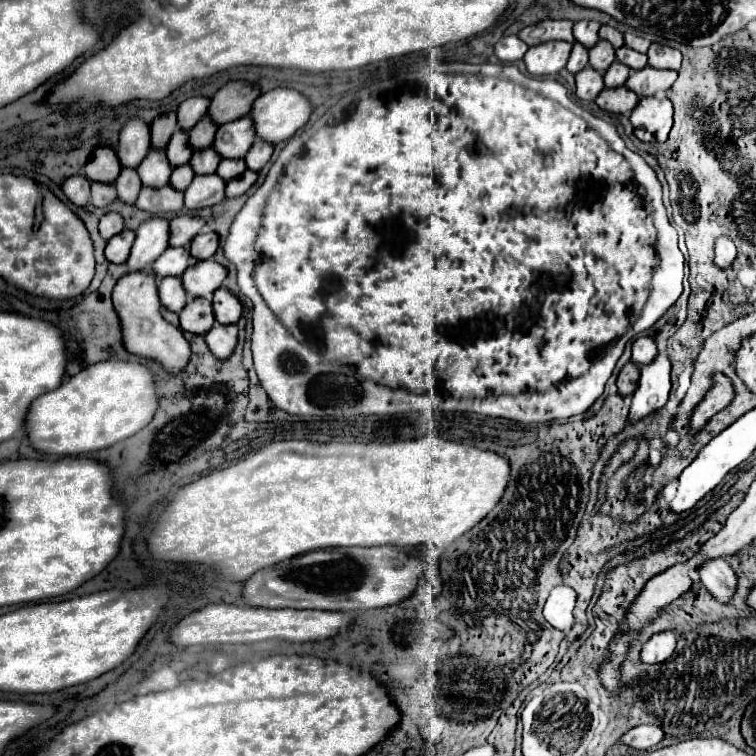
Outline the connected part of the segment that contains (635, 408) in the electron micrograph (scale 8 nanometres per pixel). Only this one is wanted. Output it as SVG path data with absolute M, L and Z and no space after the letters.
M659 351L657 359L651 365L641 369L639 387L633 393L631 409L627 415L629 425L639 423L645 417L649 417L651 413L665 407L665 403L669 399L669 389L671 389L669 373L671 373L671 363L669 363L665 351Z

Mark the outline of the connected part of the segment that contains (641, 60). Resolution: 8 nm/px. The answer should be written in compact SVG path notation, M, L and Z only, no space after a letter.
M621 47L621 49L617 49L615 55L617 55L617 61L625 63L625 65L627 65L629 69L633 69L633 71L643 69L643 67L647 65L647 55L637 53L637 51L629 49L629 47Z

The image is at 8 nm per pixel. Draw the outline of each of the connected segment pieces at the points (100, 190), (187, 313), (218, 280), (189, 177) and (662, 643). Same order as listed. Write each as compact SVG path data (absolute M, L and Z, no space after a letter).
M91 183L91 203L95 207L107 207L117 199L115 187L105 183Z
M193 299L179 313L179 319L181 319L181 329L183 331L195 333L195 335L205 335L215 321L213 305L211 305L209 299Z
M197 261L197 265L189 267L183 277L183 289L191 297L211 297L213 291L217 291L227 277L227 269L209 261Z
M181 165L173 169L173 175L169 179L169 185L177 191L185 191L185 187L189 187L189 183L193 181L193 171L189 165Z
M661 631L649 637L649 641L641 649L643 663L661 663L671 657L675 649L675 635L671 631Z

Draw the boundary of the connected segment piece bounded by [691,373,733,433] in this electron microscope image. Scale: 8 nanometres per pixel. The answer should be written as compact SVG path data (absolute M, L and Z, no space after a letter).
M719 375L713 379L715 385L705 395L705 399L697 405L697 409L691 415L691 431L697 433L715 413L719 413L723 407L727 407L733 399L733 385L727 381L725 375Z

